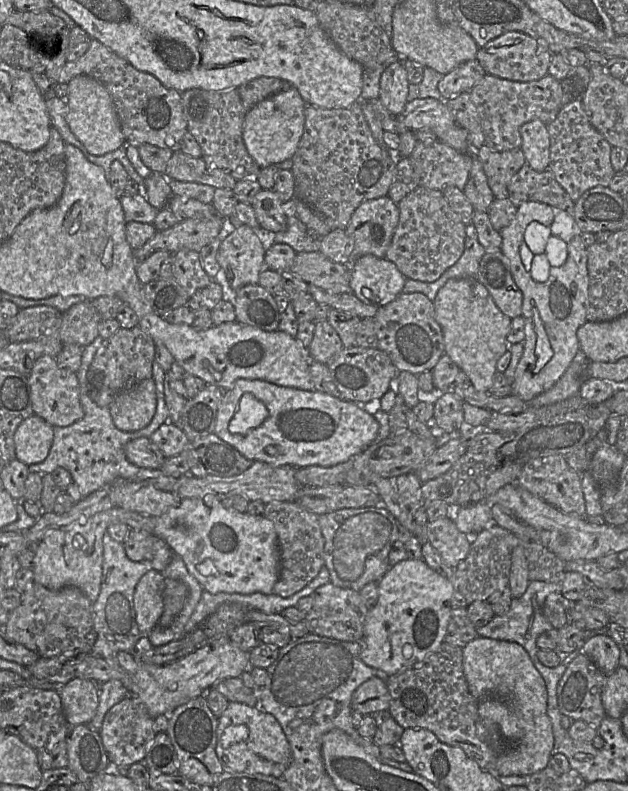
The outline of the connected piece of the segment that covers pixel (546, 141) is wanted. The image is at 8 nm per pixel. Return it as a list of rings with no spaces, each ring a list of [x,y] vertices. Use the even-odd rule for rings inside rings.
[[[540,120],[524,123],[520,128],[522,150],[527,163],[542,172],[550,165],[550,138],[547,125]]]

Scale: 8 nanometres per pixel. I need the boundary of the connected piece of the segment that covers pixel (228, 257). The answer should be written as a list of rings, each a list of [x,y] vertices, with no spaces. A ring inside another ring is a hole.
[[[247,225],[238,226],[221,240],[217,260],[232,291],[248,284],[259,284],[259,274],[266,267],[264,237]]]

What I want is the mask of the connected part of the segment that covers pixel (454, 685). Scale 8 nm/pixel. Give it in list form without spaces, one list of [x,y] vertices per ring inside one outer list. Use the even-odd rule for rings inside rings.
[[[443,642],[436,651],[429,654],[422,662],[384,679],[391,697],[388,711],[400,726],[404,729],[425,728],[433,732],[441,742],[460,747],[482,769],[494,775],[494,766],[502,749],[493,747],[488,742],[486,726],[478,712],[478,701],[470,693],[464,675],[463,650],[461,647]]]

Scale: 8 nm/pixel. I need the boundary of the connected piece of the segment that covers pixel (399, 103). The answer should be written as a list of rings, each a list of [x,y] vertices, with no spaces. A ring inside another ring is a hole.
[[[402,61],[384,68],[380,76],[379,100],[394,116],[402,113],[408,102],[410,82]]]

